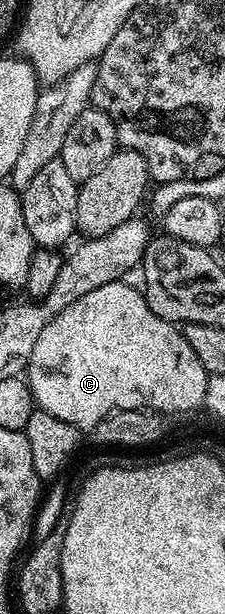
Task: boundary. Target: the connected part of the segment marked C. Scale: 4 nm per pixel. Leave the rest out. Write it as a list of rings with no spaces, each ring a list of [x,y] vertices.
[[[128,282],[98,286],[98,290],[82,294],[78,302],[66,306],[66,310],[62,310],[44,327],[42,334],[38,334],[38,342],[34,342],[26,369],[36,408],[81,430],[96,427],[115,409],[151,409],[171,414],[203,409],[208,378],[208,371],[202,362],[198,362],[198,354],[190,350],[190,342],[186,342],[183,331],[169,320],[158,318],[158,314],[150,310],[143,291],[139,287],[131,288]]]

